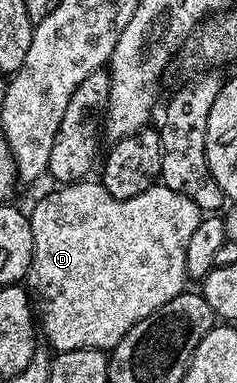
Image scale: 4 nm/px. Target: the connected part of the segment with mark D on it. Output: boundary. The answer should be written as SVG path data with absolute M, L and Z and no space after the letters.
M92 181L52 188L56 190L38 199L36 207L30 210L34 252L26 289L39 333L56 352L82 348L111 352L138 320L146 320L162 304L185 293L184 282L189 281L188 245L202 217L198 204L163 184L127 200L118 200L106 192L103 181Z

